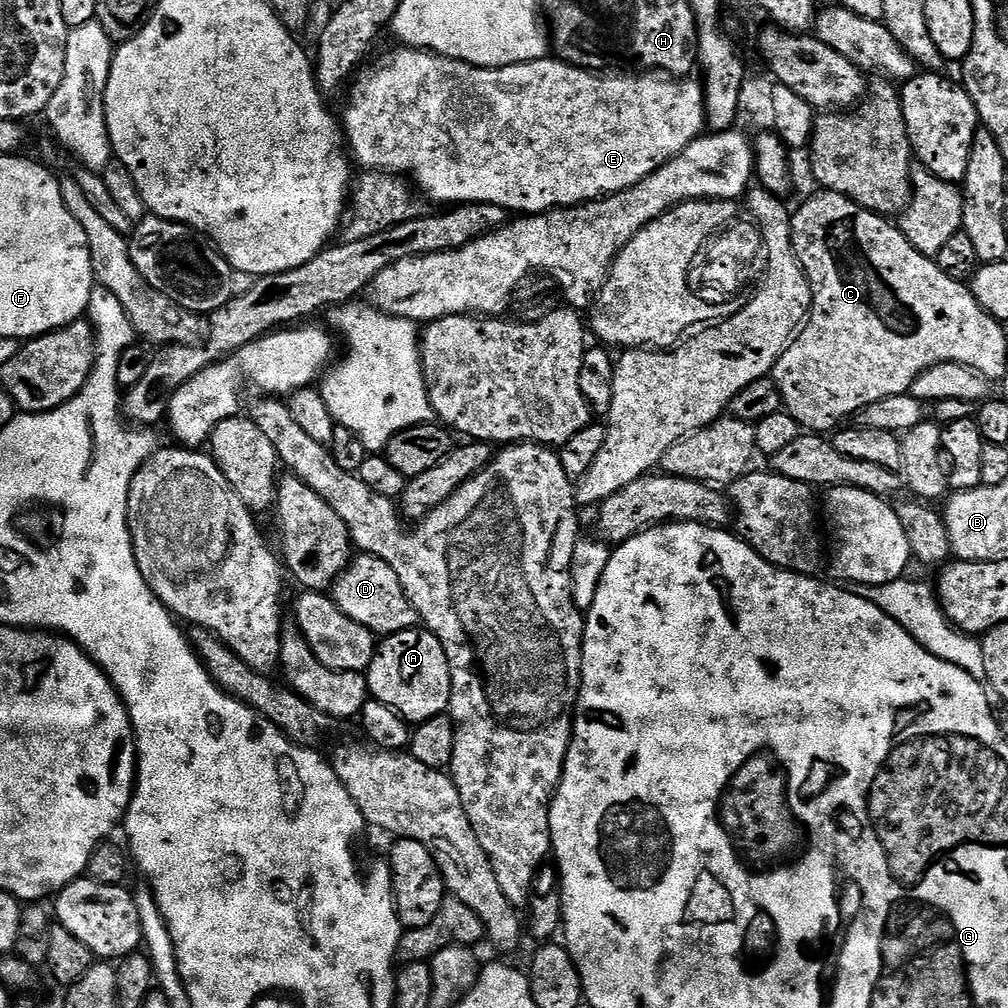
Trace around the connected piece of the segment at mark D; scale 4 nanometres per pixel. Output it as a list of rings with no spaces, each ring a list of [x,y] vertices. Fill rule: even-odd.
[[[357,555],[349,563],[348,569],[336,579],[330,589],[330,595],[342,610],[342,614],[346,614],[346,618],[358,622],[381,637],[387,638],[396,632],[417,627],[416,611],[409,602],[408,595],[402,590],[398,574],[394,574],[394,570],[376,556]]]

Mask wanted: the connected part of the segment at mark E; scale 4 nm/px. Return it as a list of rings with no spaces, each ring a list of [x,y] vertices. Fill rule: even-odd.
[[[400,46],[397,49],[397,52],[390,53],[377,68],[370,69],[360,81],[357,79],[351,85],[352,97],[348,100],[344,120],[342,116],[342,131],[350,149],[351,159],[357,165],[360,163],[364,170],[373,172],[386,171],[397,174],[412,172],[411,179],[414,184],[416,179],[415,187],[417,189],[420,187],[430,199],[444,204],[440,206],[493,204],[508,209],[512,214],[539,214],[550,212],[553,208],[575,208],[578,204],[587,204],[590,200],[598,200],[612,196],[615,192],[633,188],[638,182],[654,174],[654,170],[666,166],[666,162],[682,154],[682,150],[686,150],[690,142],[697,140],[706,128],[704,86],[699,79],[677,78],[662,73],[605,74],[603,71],[589,70],[587,67],[576,68],[580,66],[560,58],[531,60],[525,64],[511,64],[505,68],[479,68],[461,60],[451,60],[449,56],[437,56],[431,50],[417,50],[407,46]]]

